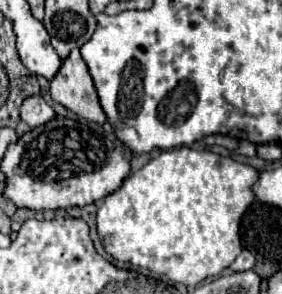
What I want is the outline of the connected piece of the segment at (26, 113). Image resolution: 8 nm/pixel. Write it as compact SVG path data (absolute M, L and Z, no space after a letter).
M36 95L36 97L28 97L22 103L20 117L22 117L22 121L26 121L34 129L34 127L40 127L40 125L52 121L56 117L56 113L40 95Z

